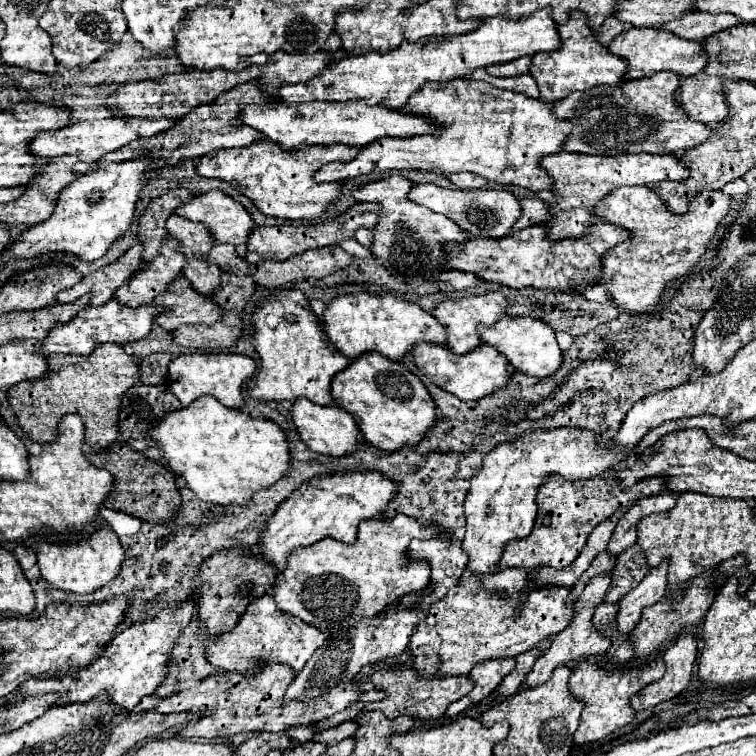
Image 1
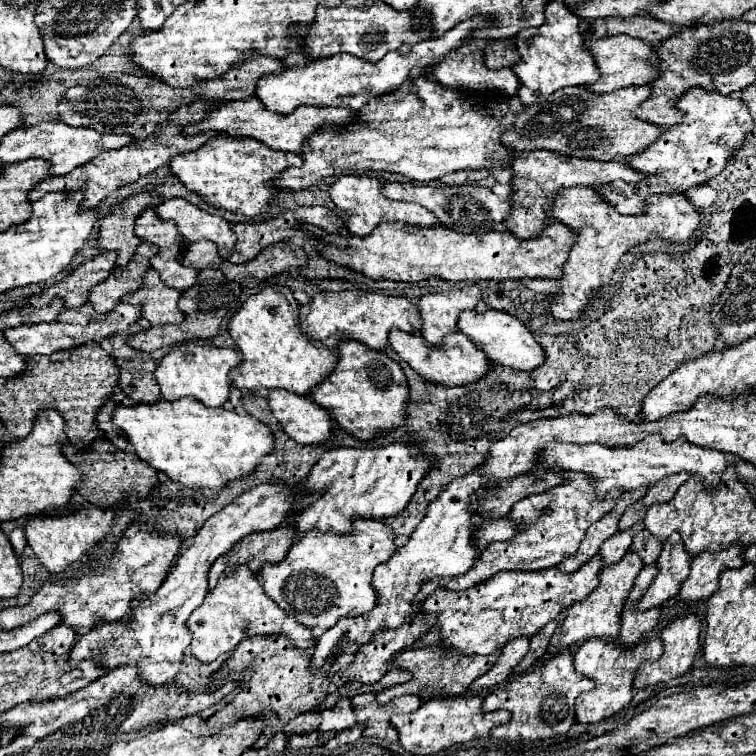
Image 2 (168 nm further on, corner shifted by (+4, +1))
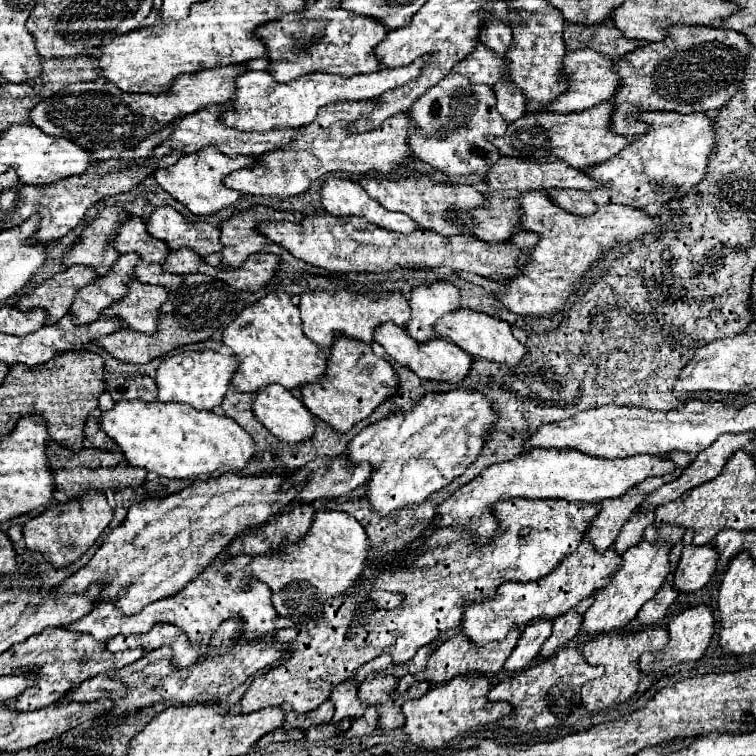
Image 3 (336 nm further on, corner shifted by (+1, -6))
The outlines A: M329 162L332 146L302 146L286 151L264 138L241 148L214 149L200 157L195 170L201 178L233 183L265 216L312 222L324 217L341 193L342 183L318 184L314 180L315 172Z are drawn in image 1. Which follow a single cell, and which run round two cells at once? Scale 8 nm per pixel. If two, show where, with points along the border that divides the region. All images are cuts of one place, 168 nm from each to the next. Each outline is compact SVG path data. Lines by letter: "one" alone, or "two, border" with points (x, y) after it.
A: one

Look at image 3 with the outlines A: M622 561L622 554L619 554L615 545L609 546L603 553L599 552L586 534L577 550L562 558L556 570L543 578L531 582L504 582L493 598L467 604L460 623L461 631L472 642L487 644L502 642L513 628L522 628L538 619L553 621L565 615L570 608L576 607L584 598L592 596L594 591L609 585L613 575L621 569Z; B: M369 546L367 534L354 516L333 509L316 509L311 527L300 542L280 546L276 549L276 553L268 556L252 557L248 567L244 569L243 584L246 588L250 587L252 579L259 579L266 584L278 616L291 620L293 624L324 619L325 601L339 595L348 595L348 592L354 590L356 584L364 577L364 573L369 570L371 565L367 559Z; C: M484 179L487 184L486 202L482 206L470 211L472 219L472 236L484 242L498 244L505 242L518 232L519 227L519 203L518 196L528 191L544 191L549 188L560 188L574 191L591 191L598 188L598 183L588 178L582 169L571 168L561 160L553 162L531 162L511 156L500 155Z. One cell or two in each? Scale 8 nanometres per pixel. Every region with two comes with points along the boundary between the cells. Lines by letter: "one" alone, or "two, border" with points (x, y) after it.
A: one
B: one
C: one

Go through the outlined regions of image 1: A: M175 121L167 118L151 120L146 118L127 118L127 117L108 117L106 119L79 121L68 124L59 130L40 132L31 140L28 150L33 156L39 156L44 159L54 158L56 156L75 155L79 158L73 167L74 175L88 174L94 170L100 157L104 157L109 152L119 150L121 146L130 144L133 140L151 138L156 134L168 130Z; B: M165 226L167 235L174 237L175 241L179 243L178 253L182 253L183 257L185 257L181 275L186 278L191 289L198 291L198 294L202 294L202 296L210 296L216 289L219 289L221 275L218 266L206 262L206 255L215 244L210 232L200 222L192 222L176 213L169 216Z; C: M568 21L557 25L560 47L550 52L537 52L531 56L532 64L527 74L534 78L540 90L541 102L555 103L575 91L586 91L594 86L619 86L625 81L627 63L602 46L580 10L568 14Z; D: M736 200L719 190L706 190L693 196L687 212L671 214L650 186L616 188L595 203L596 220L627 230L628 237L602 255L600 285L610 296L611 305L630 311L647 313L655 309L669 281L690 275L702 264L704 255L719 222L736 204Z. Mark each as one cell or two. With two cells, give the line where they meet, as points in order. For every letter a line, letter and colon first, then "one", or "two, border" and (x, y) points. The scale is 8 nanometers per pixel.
A: one
B: one
C: one
D: one

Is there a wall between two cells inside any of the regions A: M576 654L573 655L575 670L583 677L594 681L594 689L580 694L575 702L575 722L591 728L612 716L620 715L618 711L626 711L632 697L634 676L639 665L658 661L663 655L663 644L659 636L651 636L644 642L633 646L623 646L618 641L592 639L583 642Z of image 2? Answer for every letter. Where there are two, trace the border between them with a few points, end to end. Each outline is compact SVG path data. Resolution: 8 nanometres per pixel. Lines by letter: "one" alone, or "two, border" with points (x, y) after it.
A: one

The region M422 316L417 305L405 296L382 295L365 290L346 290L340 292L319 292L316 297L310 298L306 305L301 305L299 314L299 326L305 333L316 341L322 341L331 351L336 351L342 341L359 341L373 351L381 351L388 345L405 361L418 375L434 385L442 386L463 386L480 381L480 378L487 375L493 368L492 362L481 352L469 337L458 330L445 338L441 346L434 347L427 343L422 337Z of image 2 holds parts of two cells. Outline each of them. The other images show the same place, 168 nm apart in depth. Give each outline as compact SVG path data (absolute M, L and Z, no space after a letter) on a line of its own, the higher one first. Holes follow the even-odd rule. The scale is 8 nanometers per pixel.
M346 290L340 292L319 292L316 297L310 298L306 305L301 305L299 326L305 333L316 341L322 341L331 351L336 351L342 341L359 341L373 351L381 351L389 345L389 333L393 328L400 329L410 334L418 335L422 332L422 316L417 305L405 296L382 295L365 290Z
M393 328L389 333L389 345L418 375L434 385L463 386L480 381L493 368L492 362L481 352L469 337L458 330L445 338L441 346L434 347L427 343L421 334L414 335Z

